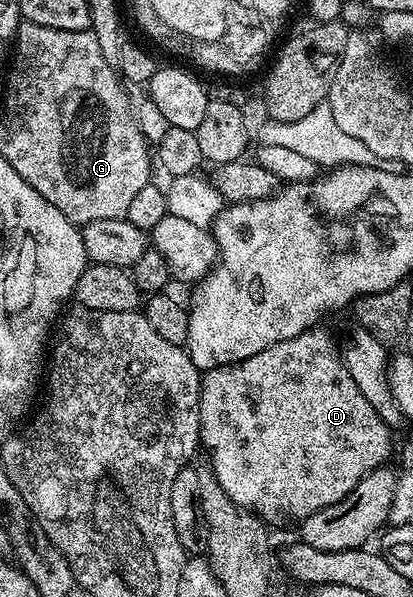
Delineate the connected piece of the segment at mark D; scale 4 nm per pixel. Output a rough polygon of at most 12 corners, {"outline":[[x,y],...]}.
{"outline":[[320,326],[203,373],[218,486],[265,524],[392,456]]}

